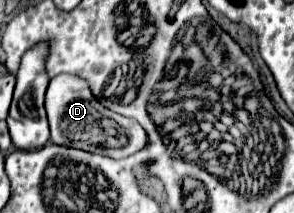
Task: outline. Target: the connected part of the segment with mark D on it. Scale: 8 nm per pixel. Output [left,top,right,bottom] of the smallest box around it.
[45,73,147,159]

